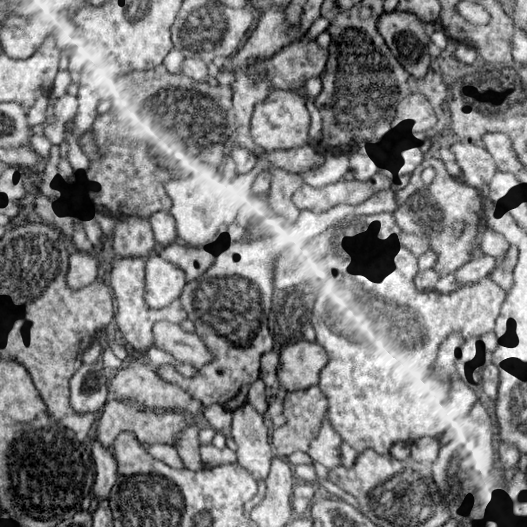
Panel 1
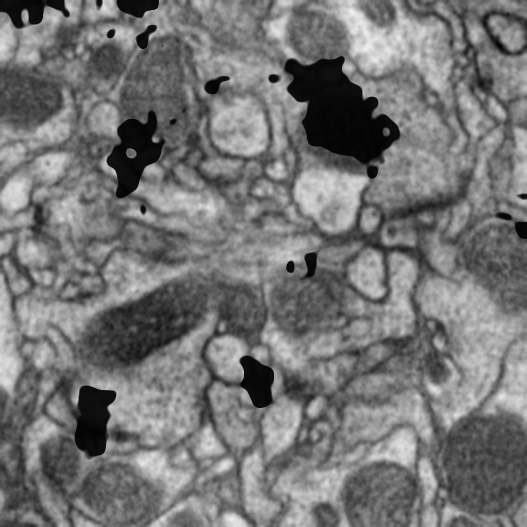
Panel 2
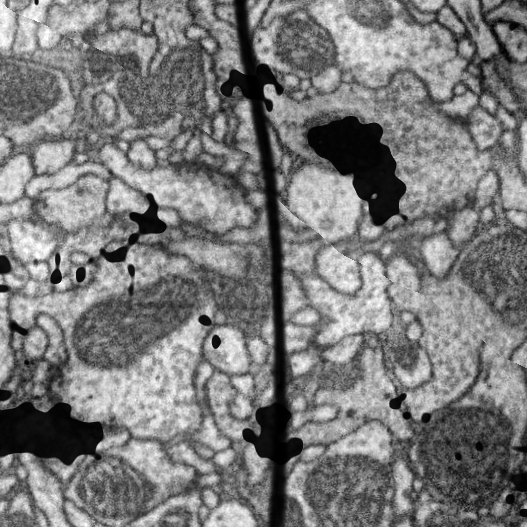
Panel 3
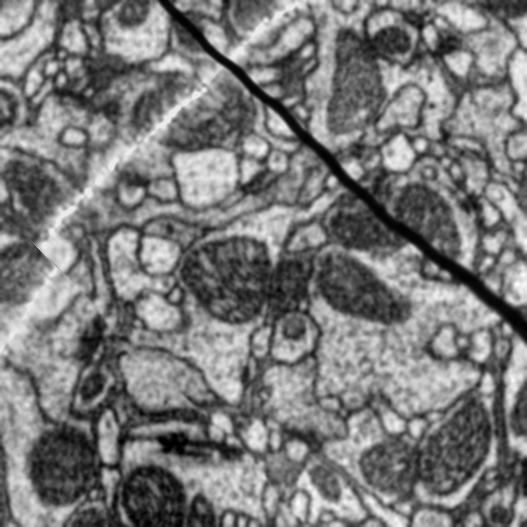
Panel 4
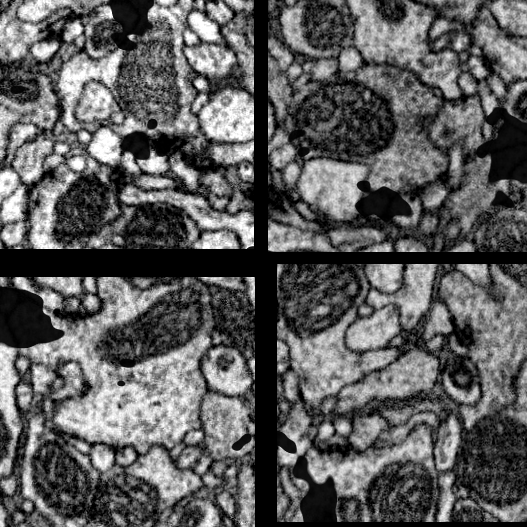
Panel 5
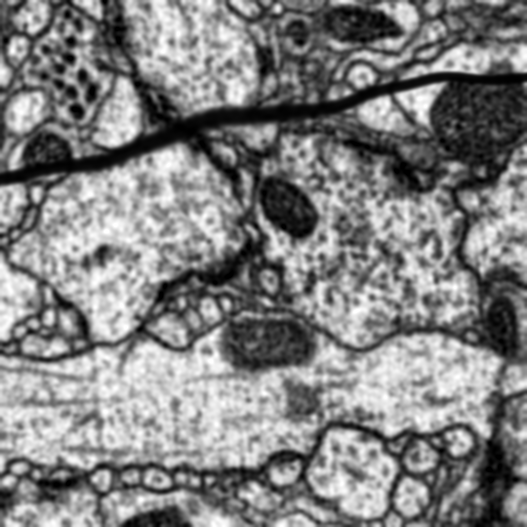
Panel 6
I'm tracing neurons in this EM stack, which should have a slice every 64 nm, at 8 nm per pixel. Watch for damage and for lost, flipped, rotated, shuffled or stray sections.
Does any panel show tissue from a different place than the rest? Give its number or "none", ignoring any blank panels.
6

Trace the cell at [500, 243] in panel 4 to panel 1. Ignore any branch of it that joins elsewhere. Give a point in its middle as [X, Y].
[491, 244]

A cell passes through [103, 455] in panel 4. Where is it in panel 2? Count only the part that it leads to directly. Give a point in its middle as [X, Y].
[425, 464]

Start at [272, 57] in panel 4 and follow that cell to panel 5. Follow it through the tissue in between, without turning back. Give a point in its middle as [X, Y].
[209, 32]

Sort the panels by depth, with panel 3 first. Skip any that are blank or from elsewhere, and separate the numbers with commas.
3, 2, 1, 5, 4

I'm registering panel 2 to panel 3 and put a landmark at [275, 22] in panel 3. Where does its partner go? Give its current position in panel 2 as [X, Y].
[283, 13]

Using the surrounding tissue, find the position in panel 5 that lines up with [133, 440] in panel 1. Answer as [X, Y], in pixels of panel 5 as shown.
[412, 427]

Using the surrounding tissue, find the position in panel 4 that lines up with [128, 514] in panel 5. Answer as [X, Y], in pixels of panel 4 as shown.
[393, 482]

